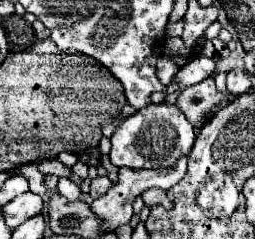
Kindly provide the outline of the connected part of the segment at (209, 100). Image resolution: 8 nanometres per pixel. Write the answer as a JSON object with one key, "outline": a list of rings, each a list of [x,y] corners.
{"outline":[[[212,78],[202,80],[200,84],[194,84],[182,92],[178,98],[176,106],[184,112],[184,116],[194,124],[202,126],[204,124],[204,114],[212,110],[220,100],[224,100],[226,94],[216,92],[216,84]]]}

